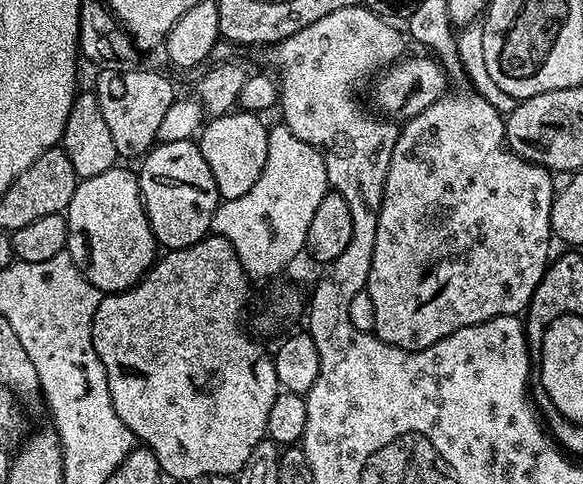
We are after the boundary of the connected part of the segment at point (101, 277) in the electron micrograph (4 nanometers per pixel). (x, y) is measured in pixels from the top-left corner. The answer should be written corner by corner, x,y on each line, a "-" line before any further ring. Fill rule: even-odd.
114,165
107,173
99,173
99,177
80,180
69,202
69,210
64,212
69,234
67,253
85,274
87,281
102,293
126,291
128,287
135,286
139,280
144,279
159,255
159,244
141,200
137,175
121,166
125,165

